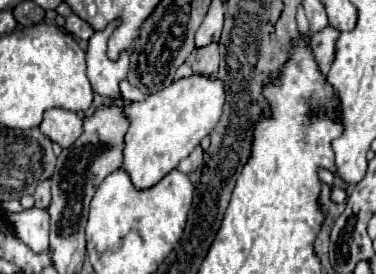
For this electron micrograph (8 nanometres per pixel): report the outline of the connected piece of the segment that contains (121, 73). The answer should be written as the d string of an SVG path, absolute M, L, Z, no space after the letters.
M118 22L110 24L104 32L94 32L94 36L88 40L88 48L86 48L86 74L88 80L92 84L94 94L106 96L112 102L120 100L120 88L118 84L126 78L128 74L128 56L122 54L120 60L112 62L106 56L106 42L114 30L114 26L118 26Z

